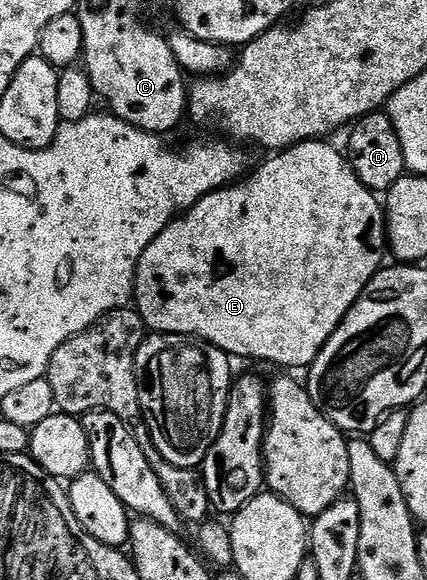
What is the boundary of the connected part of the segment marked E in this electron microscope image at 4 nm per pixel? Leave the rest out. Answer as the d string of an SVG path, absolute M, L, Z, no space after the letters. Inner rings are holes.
M316 138L306 140L304 144L294 144L292 148L276 151L272 155L275 157L265 161L255 173L252 171L246 178L232 182L226 188L219 188L216 192L210 192L205 198L198 200L190 210L178 216L173 223L165 226L165 230L161 230L161 234L157 234L153 242L149 242L135 271L133 304L152 333L198 338L217 346L232 358L248 356L251 360L268 360L271 364L280 364L283 370L303 370L314 362L325 342L329 342L339 323L347 316L347 311L355 305L365 286L369 286L379 269L384 267L383 251L385 254L389 248L387 221L380 197L370 192L361 182L361 178L357 178L346 155L327 143L331 142Z

